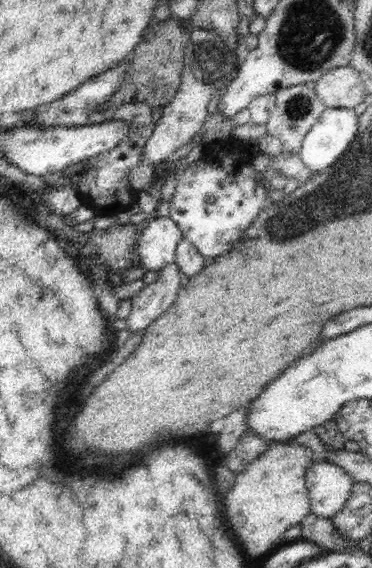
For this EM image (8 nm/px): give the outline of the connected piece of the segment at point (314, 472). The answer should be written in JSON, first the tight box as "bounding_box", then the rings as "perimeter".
{"bounding_box":[305,461,355,519],"perimeter":[[[328,461],[312,462],[307,467],[305,482],[312,513],[316,517],[330,519],[344,507],[355,484],[345,469]]]}

